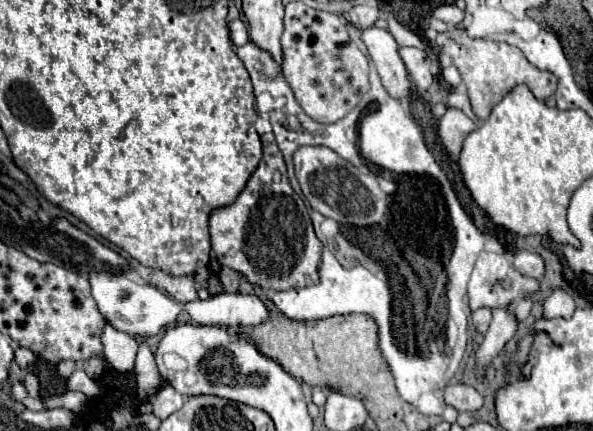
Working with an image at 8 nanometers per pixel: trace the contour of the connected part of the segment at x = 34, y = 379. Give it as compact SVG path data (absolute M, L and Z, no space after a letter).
M33 372L28 373L24 382L25 382L25 386L26 386L26 389L28 391L28 394L31 397L33 397L35 399L41 398L41 396L40 396L40 384L39 384L38 377L35 373L33 373Z

